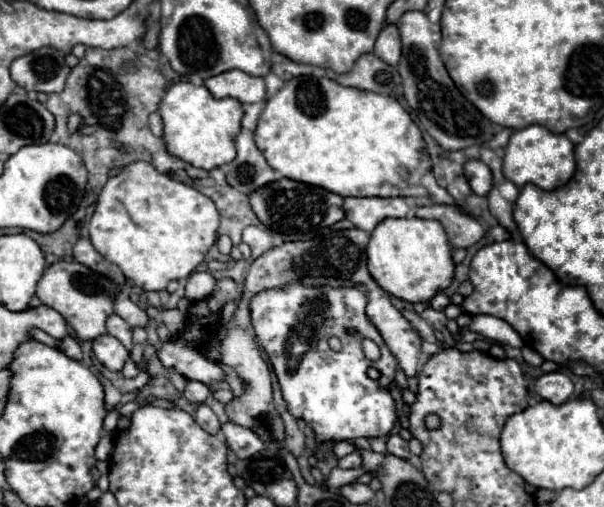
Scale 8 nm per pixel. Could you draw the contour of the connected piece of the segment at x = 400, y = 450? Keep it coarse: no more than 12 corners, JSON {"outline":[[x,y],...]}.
{"outline":[[399,435],[387,439],[387,453],[409,459],[411,451],[407,441]]}

